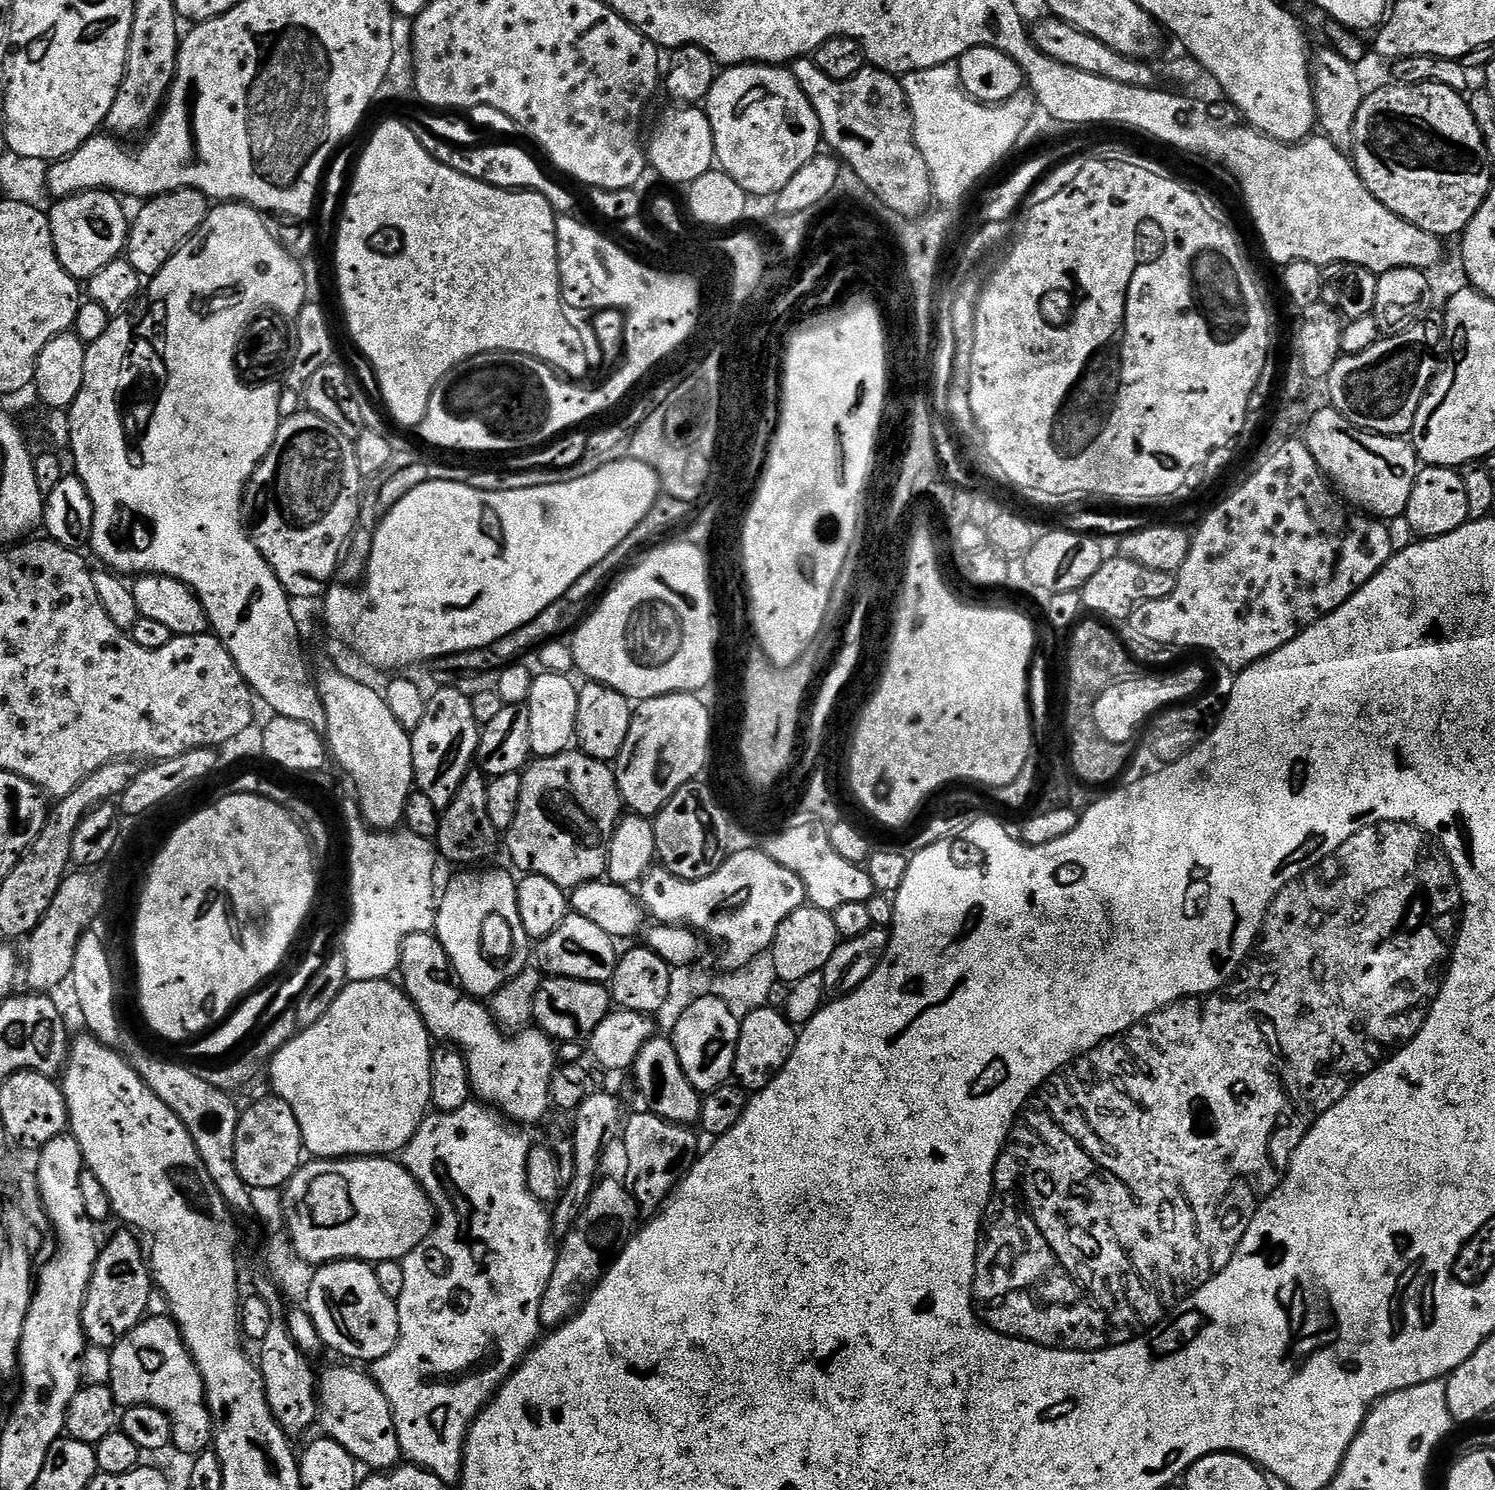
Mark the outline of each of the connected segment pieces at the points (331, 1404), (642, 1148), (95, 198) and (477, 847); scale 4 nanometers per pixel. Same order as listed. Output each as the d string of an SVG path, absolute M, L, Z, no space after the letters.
M334 1366L328 1369L318 1380L318 1424L329 1439L338 1442L356 1459L359 1465L368 1466L371 1471L388 1471L397 1467L402 1458L397 1428L394 1426L393 1414L385 1392L376 1384L367 1371L360 1371L356 1366Z
M643 1110L637 1116L623 1121L624 1160L628 1163L626 1183L637 1205L648 1214L655 1213L676 1191L684 1175L692 1169L701 1151L701 1137L692 1133L686 1124L675 1124L661 1116L655 1116L651 1110Z
M101 190L78 192L65 200L56 200L50 208L48 221L56 253L64 269L76 281L87 282L91 276L98 274L98 270L102 270L102 266L110 266L110 262L121 259L128 242L130 216L124 213L119 202L113 193Z
M473 770L462 782L454 802L443 809L440 829L436 831L434 843L439 855L453 866L476 866L479 860L488 860L496 852L498 829L490 818L489 777L483 771Z

